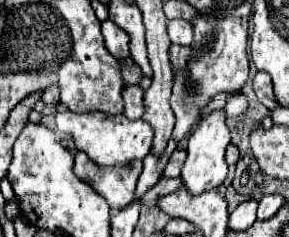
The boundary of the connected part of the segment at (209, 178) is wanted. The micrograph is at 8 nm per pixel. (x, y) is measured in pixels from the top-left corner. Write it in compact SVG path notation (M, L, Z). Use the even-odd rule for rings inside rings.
M213 110L211 114L201 114L197 126L189 134L189 146L187 146L187 160L181 170L183 184L191 194L201 194L205 190L213 190L223 184L227 178L227 162L225 162L225 148L231 142L231 132L225 124L227 116L223 110Z

